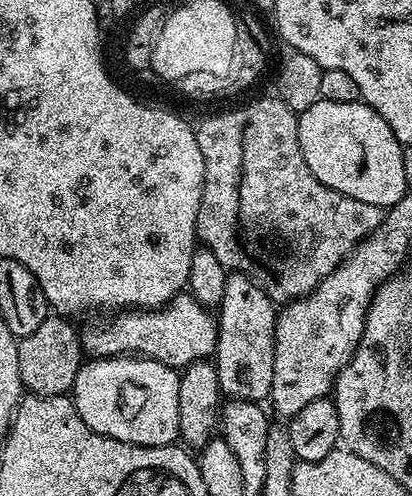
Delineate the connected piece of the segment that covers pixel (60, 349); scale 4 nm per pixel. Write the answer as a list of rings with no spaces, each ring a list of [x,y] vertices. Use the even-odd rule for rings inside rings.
[[[48,314],[33,330],[33,334],[19,340],[17,366],[21,370],[21,382],[32,396],[66,396],[77,378],[77,370],[85,362],[81,336],[70,319],[59,314]]]

